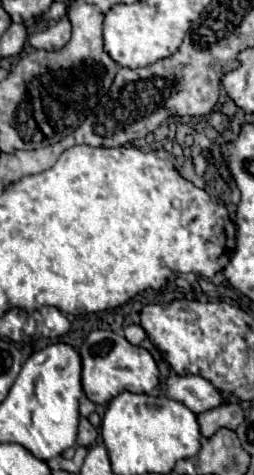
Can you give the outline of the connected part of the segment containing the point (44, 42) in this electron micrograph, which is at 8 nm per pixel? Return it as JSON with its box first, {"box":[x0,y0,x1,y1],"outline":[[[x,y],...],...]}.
{"box":[30,18,70,52],"outline":[[[60,18],[60,22],[44,32],[38,34],[30,34],[30,44],[38,50],[46,50],[46,52],[56,52],[60,48],[64,48],[70,40],[70,22],[68,18]]]}

